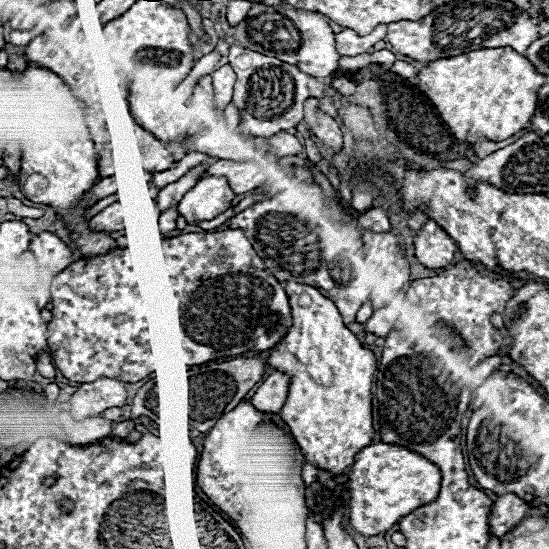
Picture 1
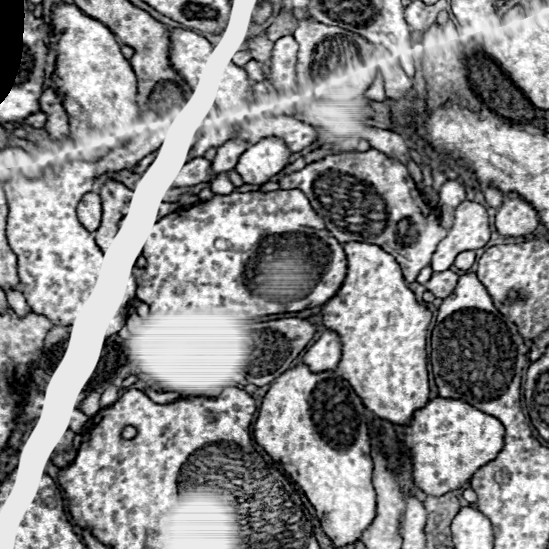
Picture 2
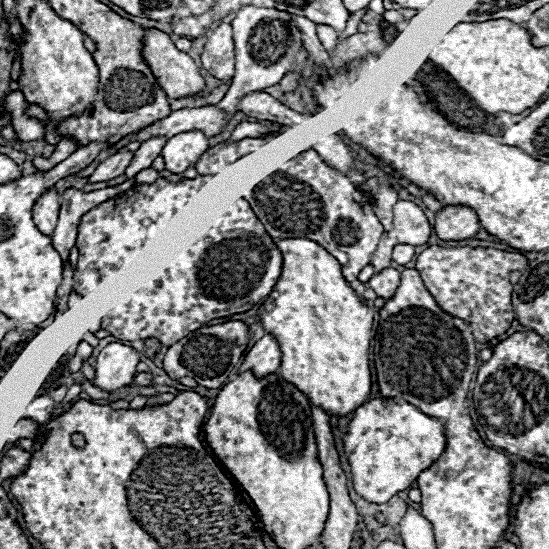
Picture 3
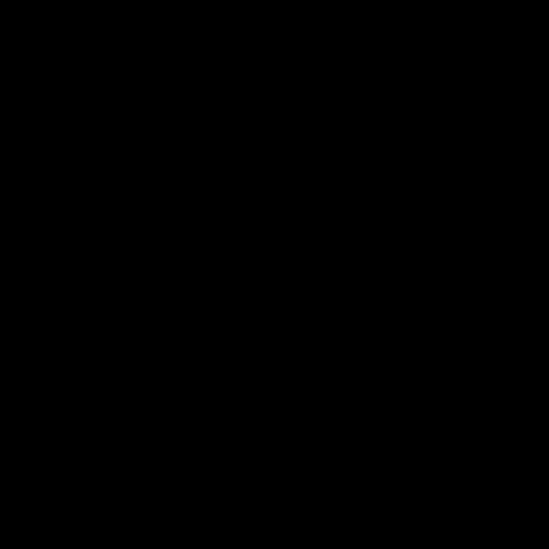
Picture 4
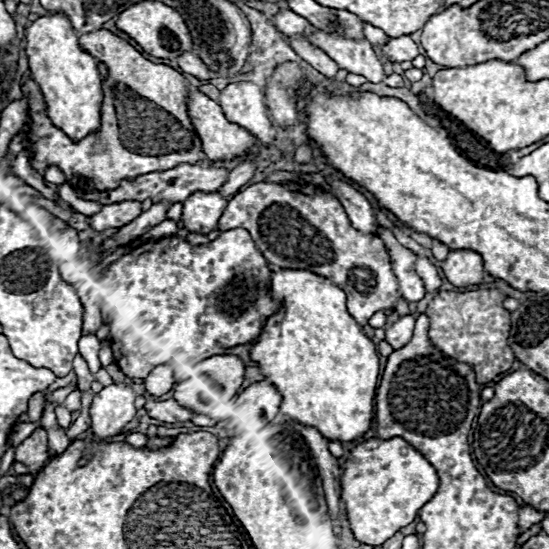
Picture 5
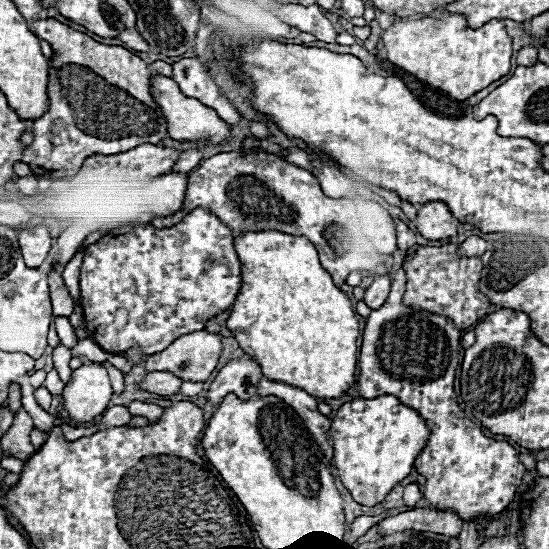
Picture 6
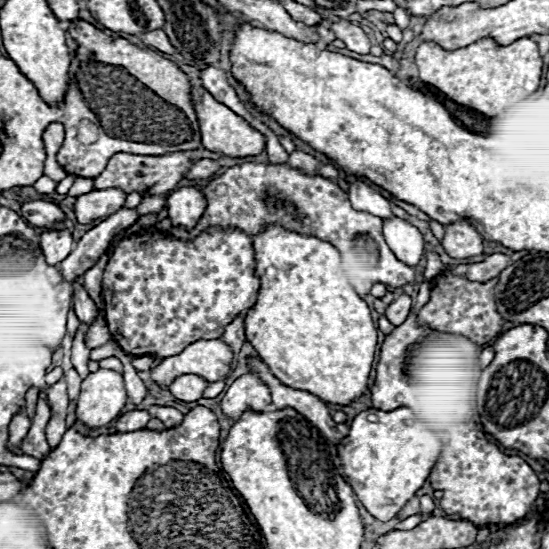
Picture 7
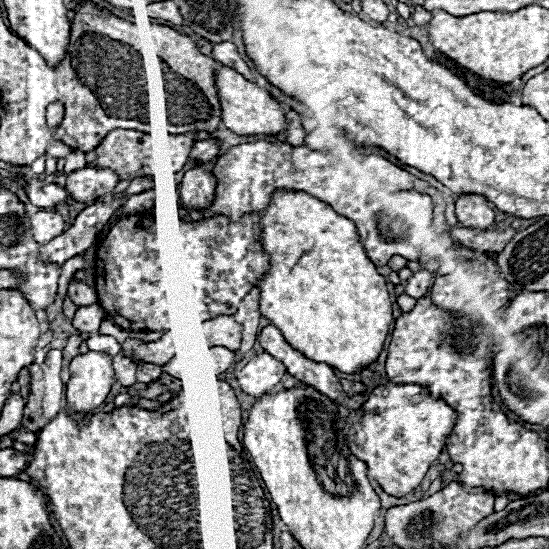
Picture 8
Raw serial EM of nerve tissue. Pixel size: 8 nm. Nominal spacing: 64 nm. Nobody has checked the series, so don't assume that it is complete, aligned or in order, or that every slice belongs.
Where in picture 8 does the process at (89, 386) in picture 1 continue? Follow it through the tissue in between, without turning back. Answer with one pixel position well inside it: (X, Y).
(93, 373)

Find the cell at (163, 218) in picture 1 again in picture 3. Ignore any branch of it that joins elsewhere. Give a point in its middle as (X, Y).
(148, 175)

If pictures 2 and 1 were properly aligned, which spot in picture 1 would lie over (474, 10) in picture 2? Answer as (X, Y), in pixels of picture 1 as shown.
(414, 41)

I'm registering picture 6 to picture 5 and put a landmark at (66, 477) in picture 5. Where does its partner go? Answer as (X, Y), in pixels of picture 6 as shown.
(55, 458)

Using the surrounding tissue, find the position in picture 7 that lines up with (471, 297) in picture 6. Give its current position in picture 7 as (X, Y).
(493, 312)

